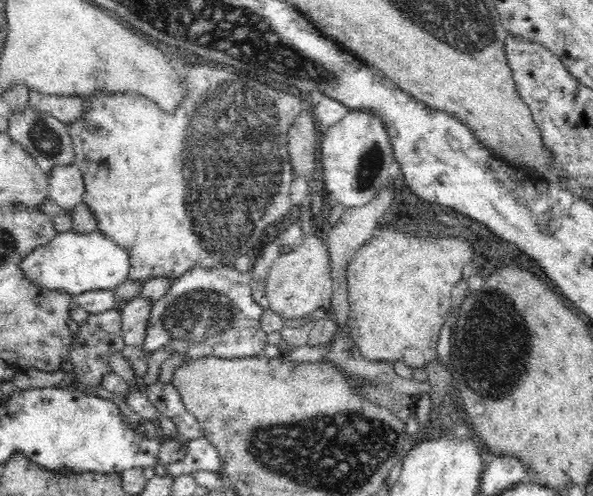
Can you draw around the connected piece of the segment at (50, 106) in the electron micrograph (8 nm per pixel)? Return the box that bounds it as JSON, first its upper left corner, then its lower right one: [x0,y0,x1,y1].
[29,91,84,125]

